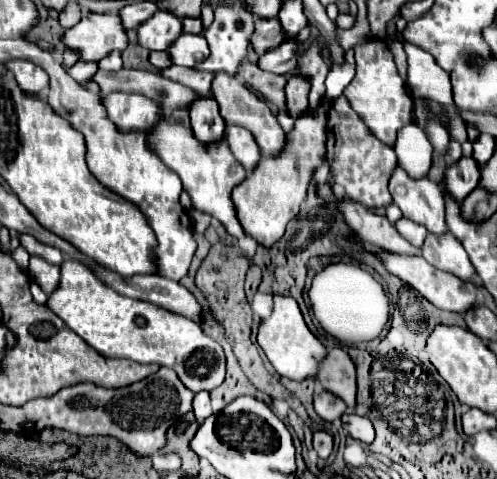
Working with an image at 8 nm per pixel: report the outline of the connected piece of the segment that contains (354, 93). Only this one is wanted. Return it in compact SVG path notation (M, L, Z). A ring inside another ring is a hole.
M365 41L353 47L357 73L355 79L345 87L343 95L349 99L353 111L365 121L371 133L387 145L393 145L395 131L403 125L409 125L413 101L405 91L405 83L401 81L397 67L393 63L393 55L385 41Z

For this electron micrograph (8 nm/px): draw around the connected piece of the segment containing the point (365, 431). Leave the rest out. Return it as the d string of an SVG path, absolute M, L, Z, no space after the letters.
M345 413L341 417L341 421L343 421L345 429L349 429L351 437L363 437L367 443L371 443L369 439L373 439L375 431L373 431L373 425L371 425L371 421L367 417L359 417L359 415Z

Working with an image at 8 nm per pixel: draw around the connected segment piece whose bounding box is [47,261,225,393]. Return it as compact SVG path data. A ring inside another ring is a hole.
M65 261L61 265L61 283L49 295L47 307L101 355L171 367L193 393L213 391L225 379L225 355L221 345L207 337L195 321L159 305L115 293L87 267L81 267L81 263Z

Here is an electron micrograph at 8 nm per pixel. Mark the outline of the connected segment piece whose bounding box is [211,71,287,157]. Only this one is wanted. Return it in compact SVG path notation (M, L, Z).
M217 71L211 83L211 97L219 103L219 111L221 117L225 119L225 123L229 125L239 125L245 127L253 133L257 145L261 147L261 155L263 157L279 157L283 153L283 149L287 147L287 135L281 129L277 117L269 111L269 107L247 87L243 85L235 75L229 75L225 71Z

